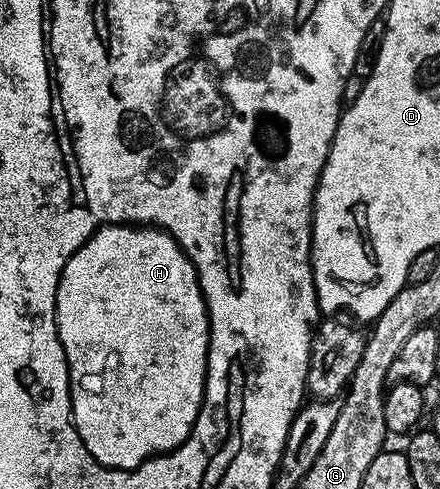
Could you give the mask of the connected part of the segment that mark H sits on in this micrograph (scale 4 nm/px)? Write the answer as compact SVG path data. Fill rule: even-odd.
M112 224L100 226L89 241L81 244L73 256L65 264L61 272L61 280L57 284L55 297L55 319L59 329L59 339L67 361L67 380L71 400L71 420L85 444L85 448L95 460L110 470L136 470L145 460L157 454L167 454L176 450L191 434L193 424L199 415L203 403L203 389L207 379L207 353L209 352L209 336L211 325L207 319L207 305L203 299L203 289L199 286L199 277L189 256L166 234L152 225Z

